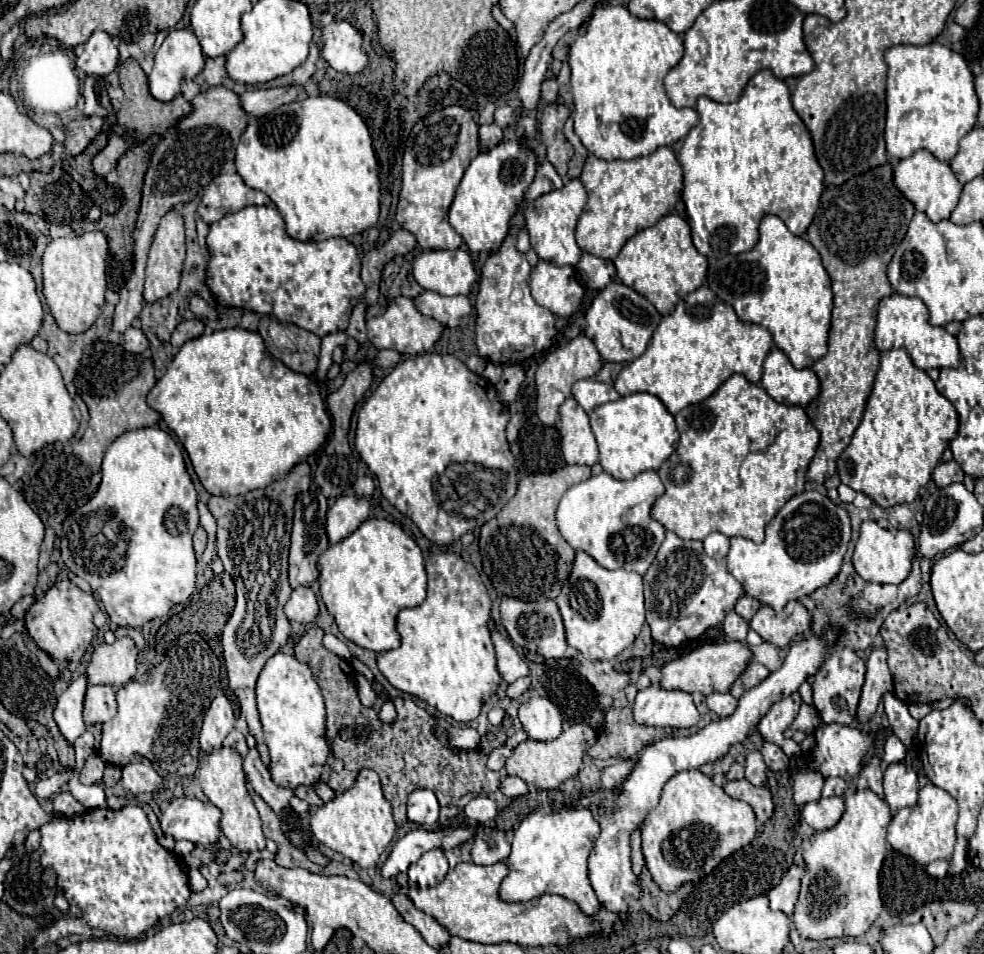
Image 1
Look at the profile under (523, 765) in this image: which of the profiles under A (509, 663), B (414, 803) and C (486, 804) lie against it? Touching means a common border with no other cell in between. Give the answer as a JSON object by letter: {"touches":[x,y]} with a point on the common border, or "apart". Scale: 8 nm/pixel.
{"A":"apart","B":"apart","C":"apart"}

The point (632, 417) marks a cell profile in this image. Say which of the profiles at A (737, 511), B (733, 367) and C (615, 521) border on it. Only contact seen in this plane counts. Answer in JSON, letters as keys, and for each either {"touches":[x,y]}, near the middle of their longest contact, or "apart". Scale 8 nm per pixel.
{"A":{"touches":[677,443]},"B":{"touches":[652,395]},"C":{"touches":[629,479]}}

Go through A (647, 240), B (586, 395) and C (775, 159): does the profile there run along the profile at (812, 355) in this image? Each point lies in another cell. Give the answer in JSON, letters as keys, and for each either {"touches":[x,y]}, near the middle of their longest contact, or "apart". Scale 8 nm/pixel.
{"A":{"touches":[707,273]},"B":"apart","C":{"touches":[757,235]}}

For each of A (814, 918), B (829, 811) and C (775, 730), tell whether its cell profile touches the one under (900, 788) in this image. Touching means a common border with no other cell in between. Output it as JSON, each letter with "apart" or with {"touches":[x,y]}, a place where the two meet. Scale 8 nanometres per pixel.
{"A":{"touches":[888,806]},"B":"apart","C":"apart"}

